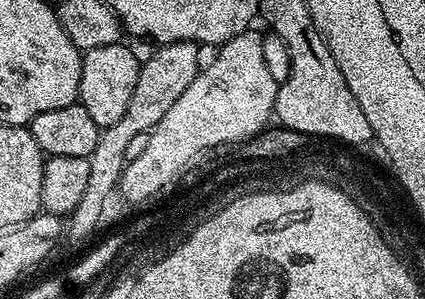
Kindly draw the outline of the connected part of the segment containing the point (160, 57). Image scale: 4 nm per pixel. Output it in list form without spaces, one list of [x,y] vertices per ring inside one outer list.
[[[179,41],[161,45],[154,49],[150,58],[145,58],[141,64],[138,81],[126,107],[126,114],[116,124],[101,130],[98,144],[88,158],[88,173],[86,189],[82,193],[78,207],[71,213],[80,213],[80,209],[106,209],[110,193],[117,190],[123,177],[127,161],[125,159],[127,144],[142,133],[151,132],[154,126],[162,121],[166,112],[174,107],[174,102],[186,91],[197,77],[201,67],[200,47],[196,42]]]

